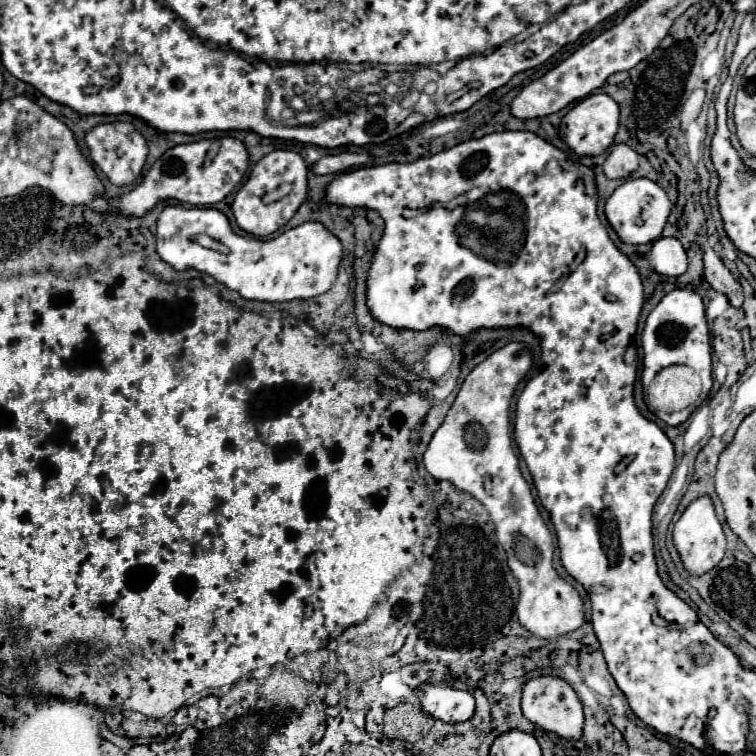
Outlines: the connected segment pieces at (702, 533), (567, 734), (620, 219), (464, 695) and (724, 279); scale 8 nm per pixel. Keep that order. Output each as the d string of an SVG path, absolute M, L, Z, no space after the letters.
M699 496L685 508L685 512L681 514L679 522L673 528L673 546L679 554L685 570L691 576L703 576L705 572L713 570L721 562L721 558L725 556L727 542L725 542L723 528L715 516L713 500L709 496Z
M541 676L541 678L529 680L523 688L521 708L523 708L523 714L529 722L543 728L545 732L553 732L559 738L565 738L569 742L577 742L583 734L583 720L585 720L583 706L579 702L577 694L573 692L573 688L567 682L563 682L561 678Z
M629 178L629 180L625 180L609 196L609 202L605 206L605 216L611 224L611 228L617 232L617 236L625 244L655 242L663 232L663 226L667 222L669 212L671 212L671 202L669 202L667 194L655 182L651 182L647 178Z
M423 686L423 708L437 720L447 724L457 724L471 720L475 714L475 698L469 692L455 690L449 686Z
M713 248L705 250L703 264L705 264L705 280L711 284L711 288L725 294L733 308L739 308L743 304L743 290L739 282L733 278L733 274L723 266L721 258L713 252Z

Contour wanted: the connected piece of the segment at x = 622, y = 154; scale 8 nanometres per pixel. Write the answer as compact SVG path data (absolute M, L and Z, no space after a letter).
M615 144L603 164L603 172L611 180L629 178L631 172L635 172L639 166L639 156L635 150L631 150L627 144Z

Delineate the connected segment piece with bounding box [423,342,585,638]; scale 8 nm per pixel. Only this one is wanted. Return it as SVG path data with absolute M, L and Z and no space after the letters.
M517 342L495 350L485 362L475 366L465 378L445 422L433 434L423 454L423 464L435 480L451 482L489 510L497 540L507 552L511 574L519 582L519 602L515 608L519 624L539 638L555 638L577 630L585 614L579 592L553 570L555 548L551 532L539 514L511 448L509 404L529 368L531 356Z

